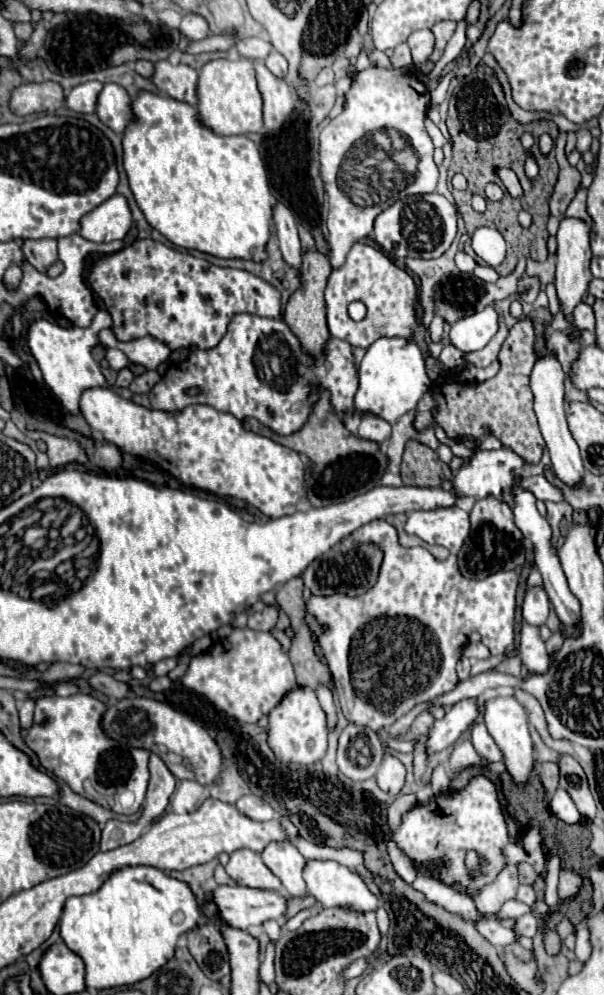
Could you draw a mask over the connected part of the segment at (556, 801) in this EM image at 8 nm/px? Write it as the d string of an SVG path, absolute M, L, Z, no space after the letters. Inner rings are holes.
M558 789L550 801L550 811L564 823L568 825L574 825L574 823L580 823L580 813L574 805L574 801L570 799L570 795L564 791L564 789Z

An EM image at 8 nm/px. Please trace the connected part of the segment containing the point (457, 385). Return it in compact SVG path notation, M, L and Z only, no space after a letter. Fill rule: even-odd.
M520 319L512 329L510 335L506 337L506 341L500 347L498 353L498 361L500 361L500 371L498 375L494 375L492 379L486 379L482 383L468 383L468 381L438 381L420 401L416 407L416 415L414 415L414 429L416 431L424 431L430 425L440 425L446 435L450 439L466 439L466 437L474 437L480 439L484 435L494 435L502 441L502 445L514 449L526 463L538 463L544 451L544 439L540 435L538 429L538 421L532 409L532 391L530 391L530 371L534 365L534 327L532 321Z

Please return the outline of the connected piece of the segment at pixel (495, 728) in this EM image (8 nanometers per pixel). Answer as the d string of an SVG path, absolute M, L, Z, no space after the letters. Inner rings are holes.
M496 697L492 701L486 703L486 727L490 737L494 739L494 743L500 747L502 757L504 757L504 765L506 771L510 773L512 781L516 787L526 787L530 777L532 777L532 767L534 767L534 751L532 751L532 739L528 733L528 717L524 707L512 697Z

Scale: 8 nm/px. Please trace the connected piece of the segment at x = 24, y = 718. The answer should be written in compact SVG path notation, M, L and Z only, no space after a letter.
M26 699L20 705L20 725L22 725L22 729L28 729L32 725L32 713L34 713L34 699Z

